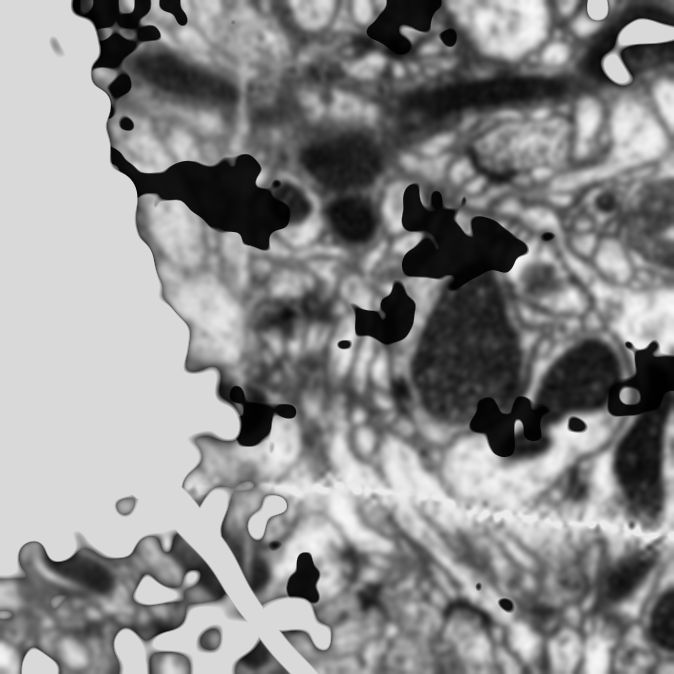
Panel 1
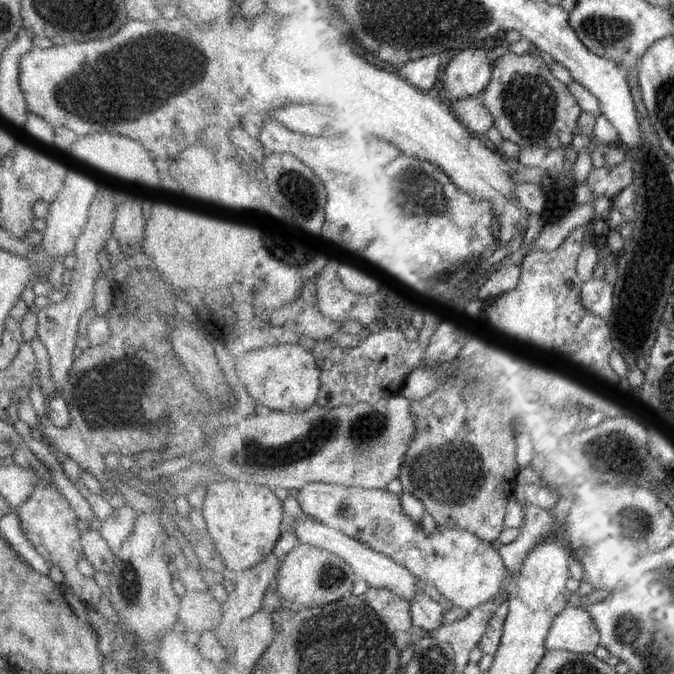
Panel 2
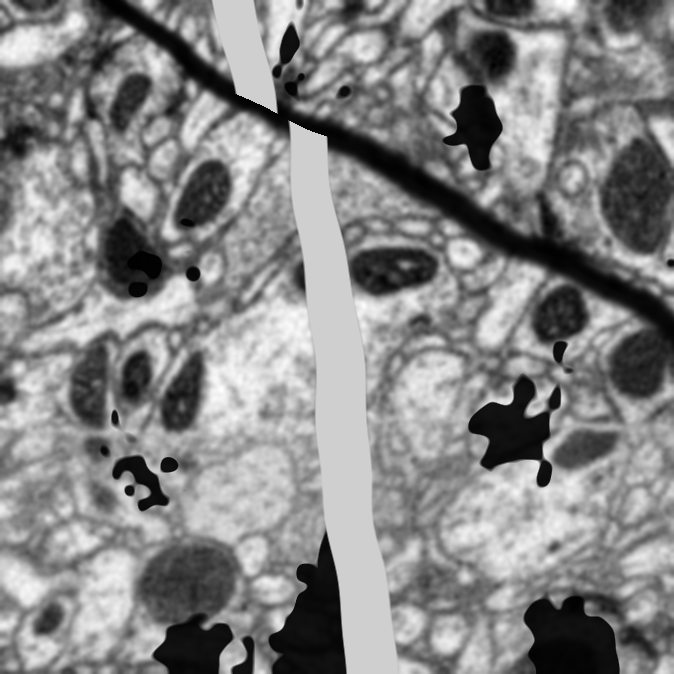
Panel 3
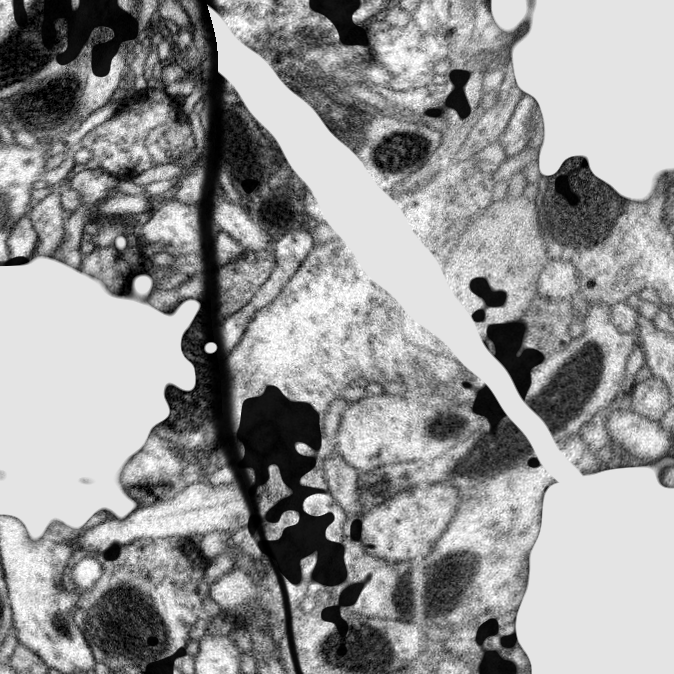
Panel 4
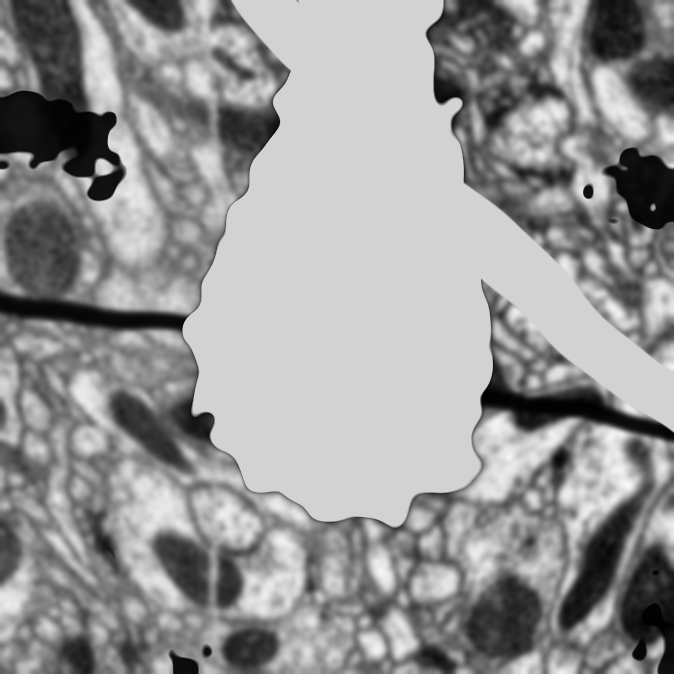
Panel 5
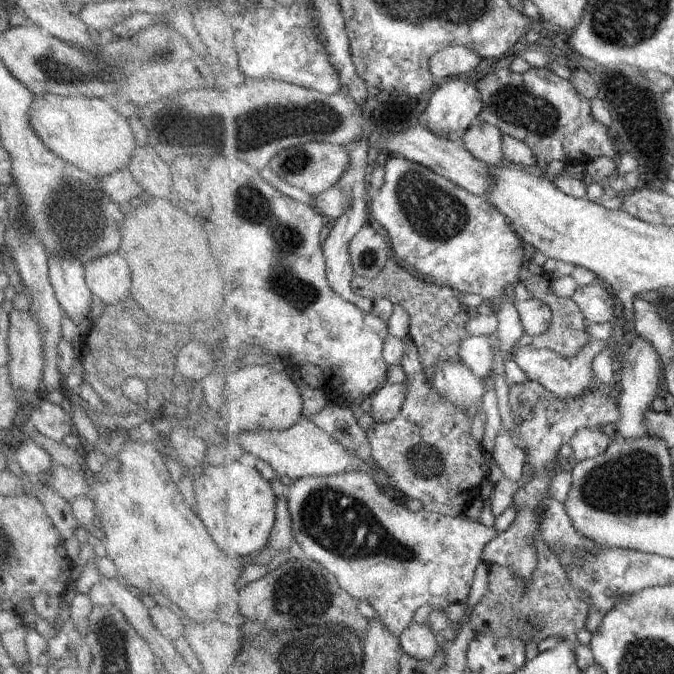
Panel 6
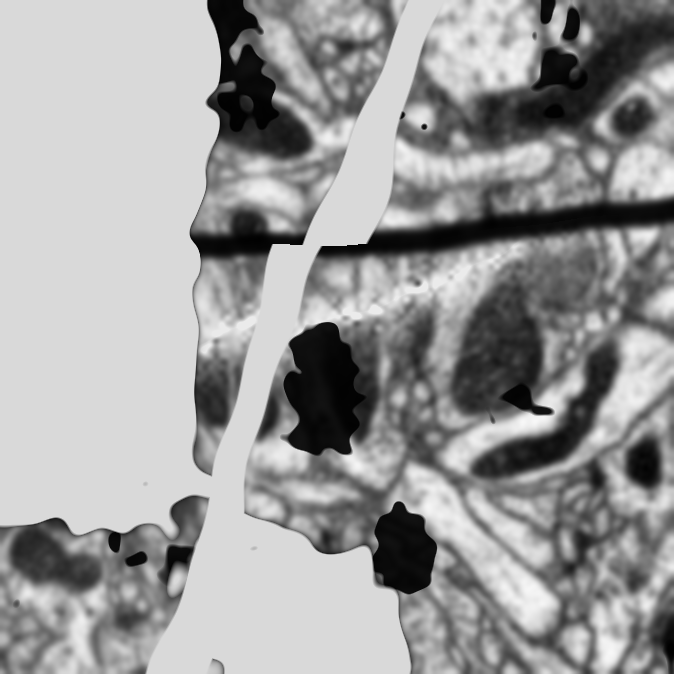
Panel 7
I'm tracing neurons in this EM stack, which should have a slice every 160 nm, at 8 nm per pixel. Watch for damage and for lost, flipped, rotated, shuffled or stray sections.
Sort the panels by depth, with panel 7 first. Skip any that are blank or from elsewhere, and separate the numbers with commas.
7, 1, 5, 4, 3, 6, 2

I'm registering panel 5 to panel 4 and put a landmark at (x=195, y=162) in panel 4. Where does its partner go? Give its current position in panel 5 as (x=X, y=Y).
(x=488, y=158)

